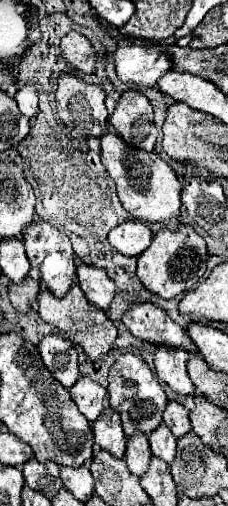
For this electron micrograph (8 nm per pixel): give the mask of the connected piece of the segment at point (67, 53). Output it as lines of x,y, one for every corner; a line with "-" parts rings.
71,31
61,39
59,47
61,47
61,57
69,63
69,67
73,67
77,73
93,73
97,55
87,37
83,37
77,31

